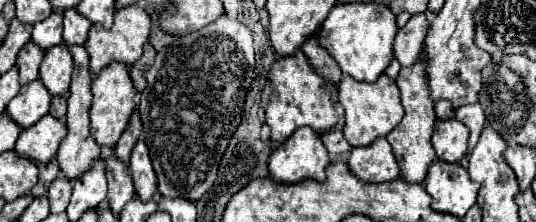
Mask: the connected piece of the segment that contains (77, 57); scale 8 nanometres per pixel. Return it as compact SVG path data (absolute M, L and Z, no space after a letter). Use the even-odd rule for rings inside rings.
M72 45L68 47L70 55L74 59L74 77L72 77L72 85L70 85L70 95L68 95L68 113L66 113L66 139L62 141L56 161L60 171L66 175L68 181L76 181L82 173L86 173L86 169L90 169L90 165L94 165L94 161L100 159L100 145L94 141L94 137L90 135L90 121L88 121L88 111L90 111L90 103L92 103L92 75L90 75L90 57L86 53L86 49L82 45Z

